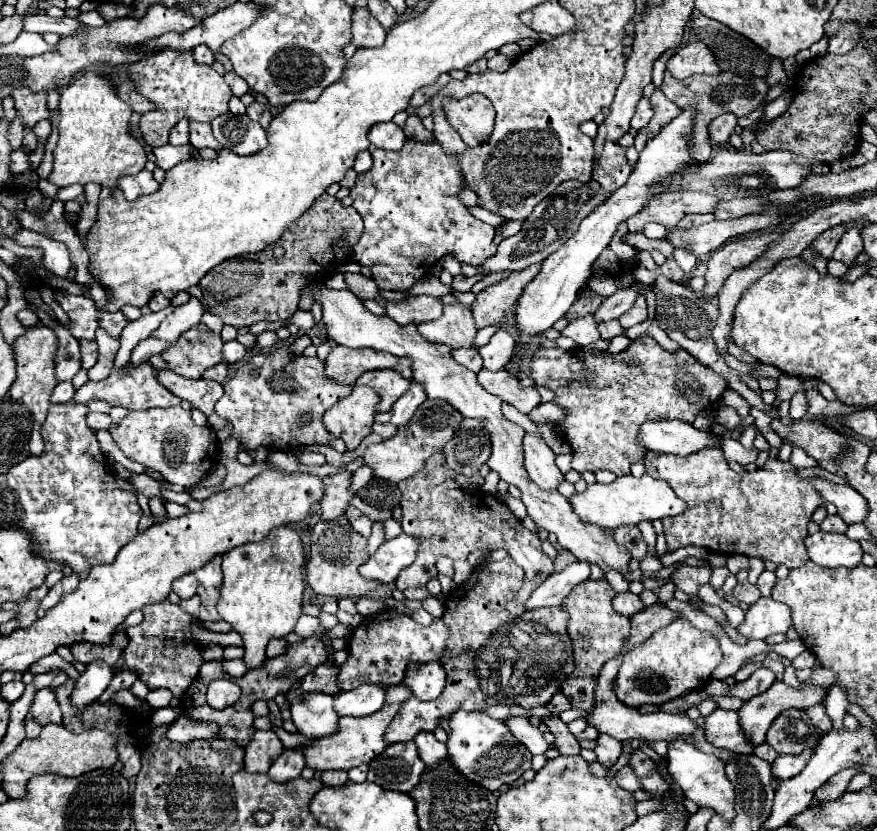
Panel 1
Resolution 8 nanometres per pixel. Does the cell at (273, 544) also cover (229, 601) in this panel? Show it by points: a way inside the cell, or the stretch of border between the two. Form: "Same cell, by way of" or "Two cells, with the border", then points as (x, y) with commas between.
Same cell, by way of (272, 560), (243, 597)

